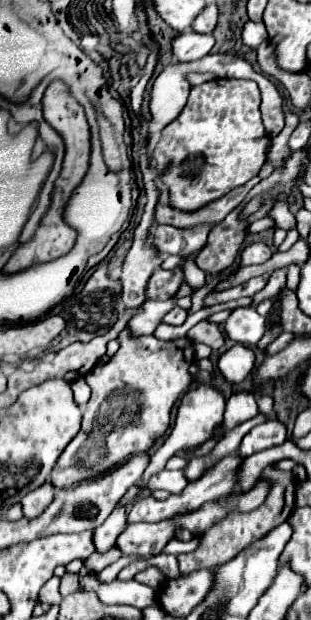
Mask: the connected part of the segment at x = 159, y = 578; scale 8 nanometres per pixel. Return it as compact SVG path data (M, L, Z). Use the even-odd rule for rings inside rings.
M151 566L151 568L147 568L145 572L139 572L139 574L135 576L135 580L137 580L137 582L143 582L143 584L147 584L147 586L151 586L151 588L157 590L157 588L165 582L165 576L163 576L163 572L159 572L159 568Z

